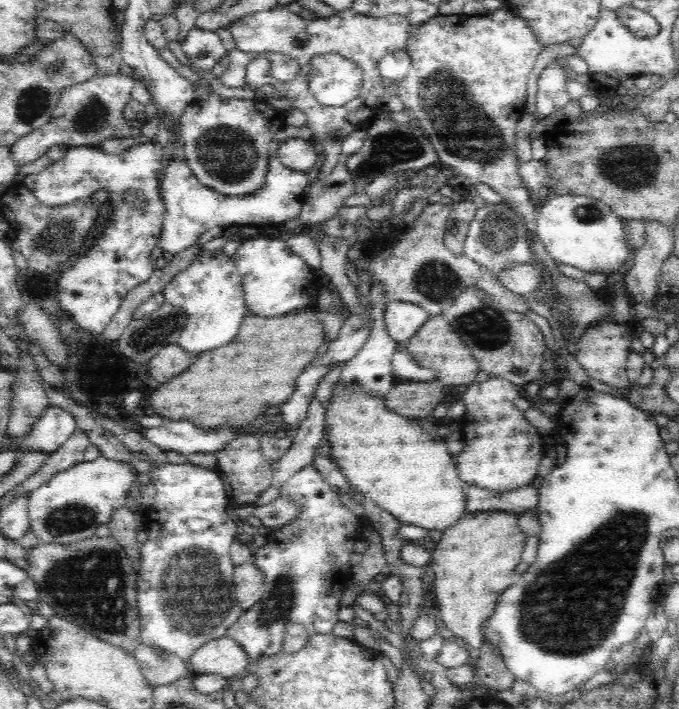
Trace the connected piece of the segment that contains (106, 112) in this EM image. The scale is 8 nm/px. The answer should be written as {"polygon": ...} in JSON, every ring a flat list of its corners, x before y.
{"polygon":[[120,73,111,76,92,77,92,80,77,86,66,88,55,107,51,120,38,130,16,140,9,148,12,161,16,167,30,164,60,144,69,148,88,146,102,149,101,143,112,139,125,139,128,136,128,124,124,117,124,109,131,101,132,88,136,80]]}

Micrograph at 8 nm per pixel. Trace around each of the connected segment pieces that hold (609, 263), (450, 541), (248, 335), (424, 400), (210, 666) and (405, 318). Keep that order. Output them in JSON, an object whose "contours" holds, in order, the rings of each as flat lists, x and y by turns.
{"contours":[[[553,194,536,212,536,233,556,263,566,264,582,271,604,272,622,267,632,252,627,243,625,221,607,204,586,194]],[[507,510,465,512,443,532,431,553,427,568,436,574,434,597,442,624,471,648,484,645,483,629,500,594,521,578,515,570,521,563,527,536,519,527,517,516]],[[316,303,310,308,300,308,296,312,284,316,267,318,248,314,240,325,238,334,220,348,201,353,202,356,180,376,157,386,149,396,152,408,156,414,172,420,192,420,202,428,218,428,220,424,246,426,263,416,260,416,268,406,278,406,285,403,296,390,299,376,318,356,319,350,326,344,322,312]],[[438,379,431,383,398,381,384,397,384,405,407,419,431,418,434,407,445,401,444,387]],[[224,637,198,648,191,658,193,670,231,680,250,664,247,652,236,641]],[[389,301,385,311,388,334,402,344,406,344,431,317,421,305,400,301]]]}

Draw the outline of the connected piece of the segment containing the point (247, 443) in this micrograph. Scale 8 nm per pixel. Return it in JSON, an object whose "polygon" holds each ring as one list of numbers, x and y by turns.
{"polygon":[[242,435,233,440,227,447,215,452,216,466,214,470,225,484,229,502,238,506,257,506,257,500,271,487,271,464,261,453,261,444,254,435]]}

